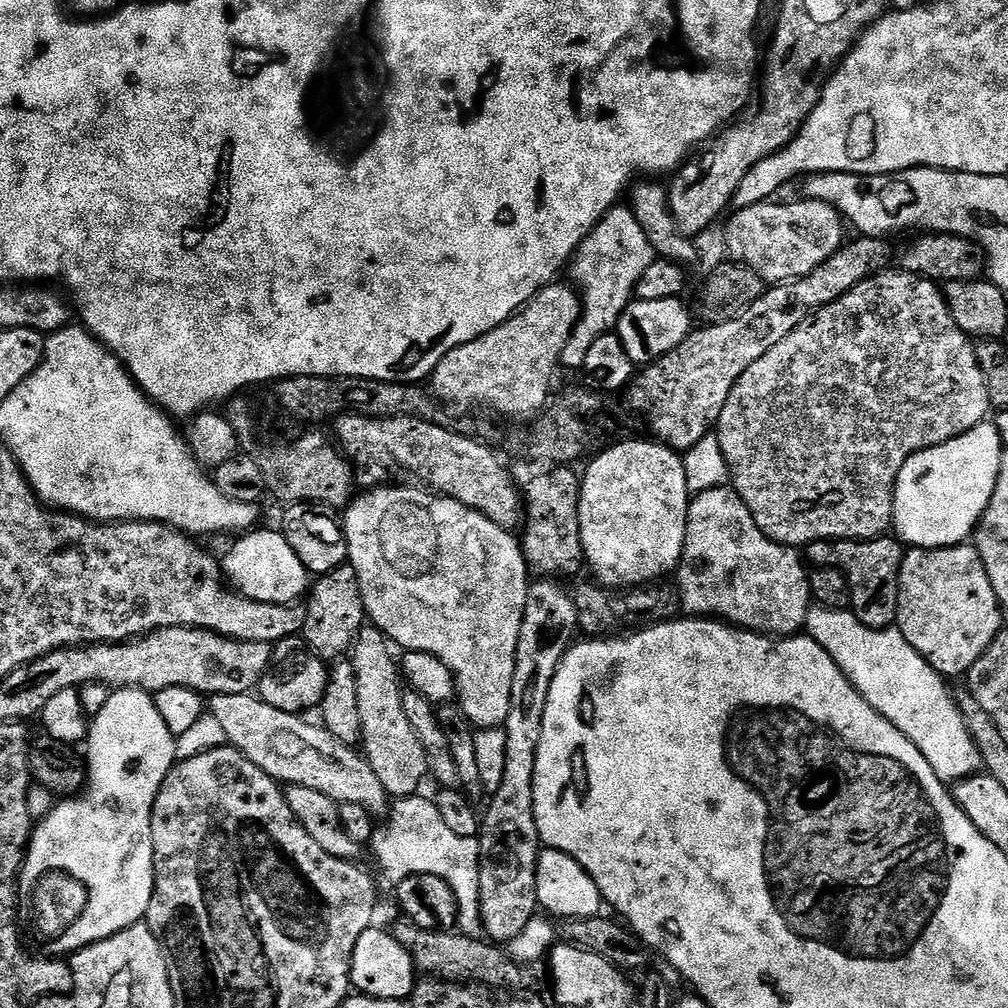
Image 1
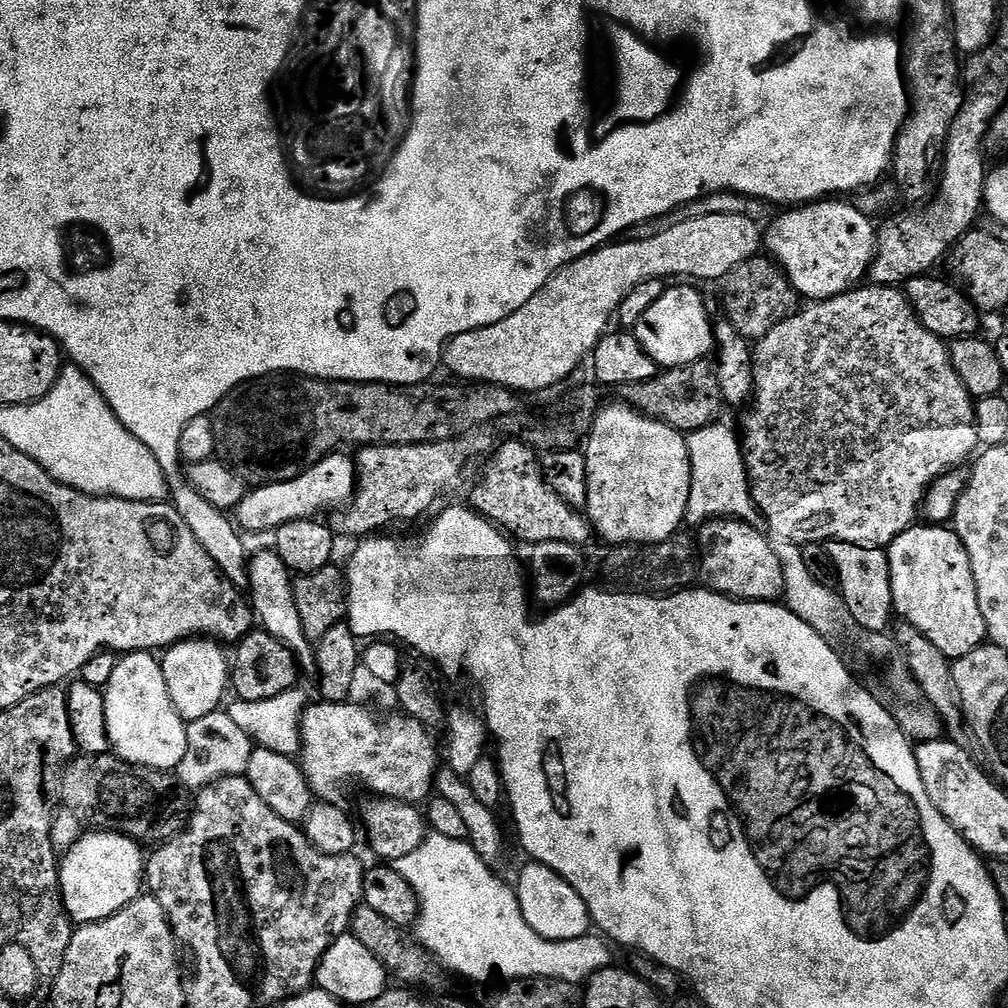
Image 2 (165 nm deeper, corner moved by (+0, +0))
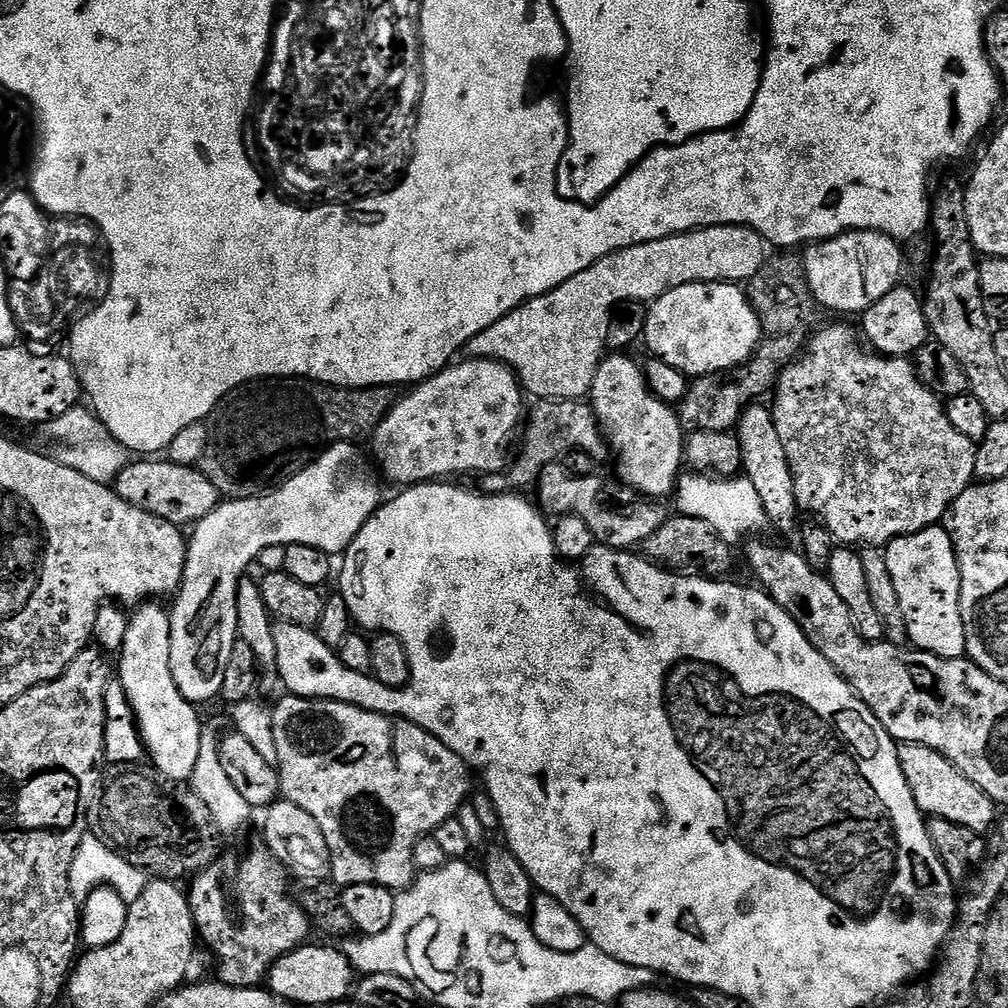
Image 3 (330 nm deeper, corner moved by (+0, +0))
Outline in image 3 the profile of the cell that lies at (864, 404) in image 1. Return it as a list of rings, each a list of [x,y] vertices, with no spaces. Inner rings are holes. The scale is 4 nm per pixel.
[[[828,324],[821,332],[814,333],[812,340],[810,336],[802,354],[786,366],[780,379],[776,381],[775,396],[776,401],[771,401],[770,404],[772,421],[774,426],[778,426],[778,438],[782,438],[786,446],[786,458],[794,480],[797,509],[801,513],[809,512],[812,515],[809,517],[818,518],[819,523],[824,524],[826,530],[830,530],[833,541],[841,545],[886,546],[899,536],[909,536],[921,532],[924,528],[939,525],[948,513],[954,498],[958,498],[958,494],[962,494],[968,489],[968,485],[973,483],[976,474],[976,445],[970,442],[970,438],[966,438],[966,434],[954,430],[941,397],[916,377],[915,363],[908,358],[882,356],[869,350],[862,343],[857,329],[855,332],[848,324]]]

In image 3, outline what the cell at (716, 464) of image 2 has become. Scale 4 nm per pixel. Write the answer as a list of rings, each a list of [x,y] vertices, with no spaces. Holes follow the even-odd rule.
[[[692,470],[685,471],[674,489],[675,500],[675,511],[679,515],[702,518],[702,522],[714,526],[716,533],[726,543],[733,546],[739,545],[745,538],[752,538],[763,533],[760,531],[769,527],[766,510],[762,510],[762,502],[758,499],[753,484],[743,474],[717,478],[712,474],[697,474]]]

